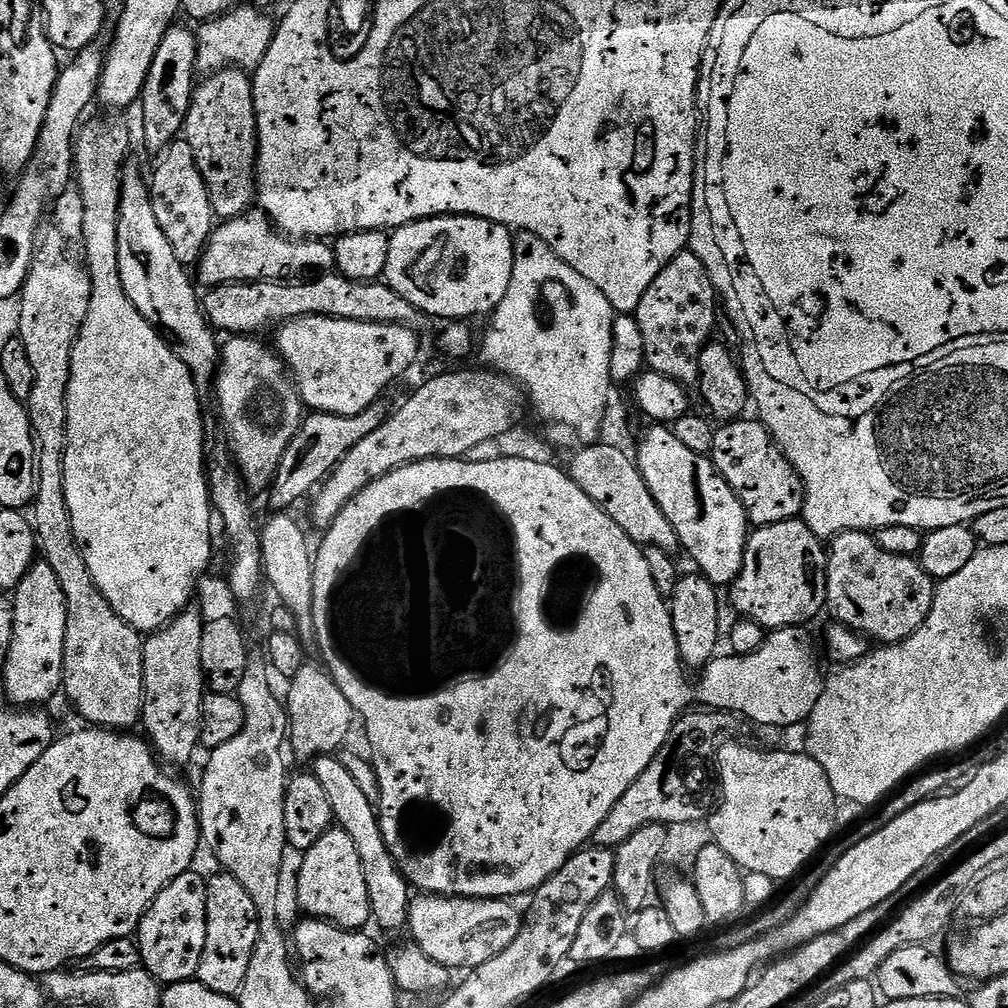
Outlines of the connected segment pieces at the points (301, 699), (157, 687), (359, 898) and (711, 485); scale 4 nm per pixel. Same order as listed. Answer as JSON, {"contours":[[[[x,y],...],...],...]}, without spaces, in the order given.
{"contours":[[[[306,662],[298,674],[291,677],[286,696],[286,711],[290,729],[290,748],[296,751],[300,760],[312,762],[319,756],[335,753],[335,748],[344,744],[348,731],[352,728],[354,713],[352,703],[342,694],[339,686],[332,681],[332,675],[319,663]]],[[[189,606],[180,613],[179,616],[168,623],[167,628],[160,628],[154,633],[151,633],[144,642],[144,714],[142,717],[143,735],[146,737],[149,744],[152,745],[153,753],[165,765],[168,764],[188,764],[192,760],[192,755],[195,754],[196,748],[201,747],[200,743],[200,723],[202,722],[202,702],[206,695],[206,685],[204,683],[204,671],[202,670],[202,630],[205,626],[205,619],[199,607]]],[[[333,826],[310,850],[303,853],[300,873],[296,876],[296,900],[303,915],[308,918],[327,920],[337,928],[360,930],[364,923],[371,921],[370,894],[367,893],[362,861],[358,858],[357,847],[339,826]]],[[[652,426],[652,429],[645,434],[644,437],[639,437],[638,447],[635,449],[634,459],[638,467],[640,467],[640,473],[642,478],[646,482],[646,486],[650,486],[650,494],[654,494],[654,502],[658,502],[658,506],[662,506],[662,514],[666,514],[666,518],[670,518],[670,526],[674,526],[674,530],[678,534],[680,539],[680,548],[683,551],[688,551],[692,555],[692,560],[697,564],[699,571],[708,579],[711,584],[717,586],[731,586],[738,578],[738,574],[742,570],[742,562],[744,561],[744,551],[748,545],[748,538],[750,535],[750,525],[748,522],[748,515],[746,510],[742,506],[742,502],[736,496],[734,490],[730,490],[730,486],[723,478],[720,477],[720,472],[712,465],[711,459],[708,456],[699,456],[694,450],[690,450],[686,446],[682,446],[682,442],[678,442],[675,431],[669,430],[664,426]]]]}

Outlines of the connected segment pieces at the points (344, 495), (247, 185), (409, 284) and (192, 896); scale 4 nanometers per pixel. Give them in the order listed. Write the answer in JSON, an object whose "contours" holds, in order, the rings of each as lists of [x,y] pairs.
{"contours":[[[[444,372],[425,382],[408,396],[400,409],[388,415],[378,430],[358,442],[328,473],[315,493],[312,520],[327,530],[338,514],[370,482],[390,474],[395,468],[419,460],[459,460],[474,446],[498,434],[506,434],[521,423],[526,396],[519,384],[499,372]]],[[[223,68],[221,72],[205,75],[195,85],[182,136],[194,150],[194,162],[198,162],[198,170],[206,182],[213,213],[221,221],[243,217],[258,196],[252,76],[242,68]]],[[[431,216],[395,229],[388,241],[390,258],[386,258],[383,279],[429,318],[468,322],[471,316],[487,317],[506,298],[506,290],[510,290],[510,274],[514,274],[514,232],[498,222],[477,216]]],[[[194,871],[183,872],[174,882],[170,882],[154,898],[154,902],[140,920],[140,956],[146,971],[159,980],[161,985],[177,984],[183,980],[193,979],[202,962],[202,950],[206,950],[206,898],[208,897],[208,880]]]]}

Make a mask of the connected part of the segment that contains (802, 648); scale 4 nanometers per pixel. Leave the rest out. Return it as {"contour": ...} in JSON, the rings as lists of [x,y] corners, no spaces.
{"contour":[[[803,627],[778,628],[764,637],[764,645],[745,656],[735,654],[717,655],[704,665],[696,684],[697,705],[708,710],[719,710],[737,717],[745,716],[764,728],[788,728],[791,724],[803,725],[809,714],[818,706],[818,698],[824,689],[825,673],[820,673],[820,664],[812,653],[812,636]]]}

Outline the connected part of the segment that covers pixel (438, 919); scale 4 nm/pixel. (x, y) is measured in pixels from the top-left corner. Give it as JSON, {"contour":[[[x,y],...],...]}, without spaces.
{"contour":[[[416,894],[408,905],[407,927],[412,930],[411,939],[434,962],[453,970],[473,969],[498,958],[518,938],[522,912],[511,899],[479,900],[465,896],[437,896]]]}

